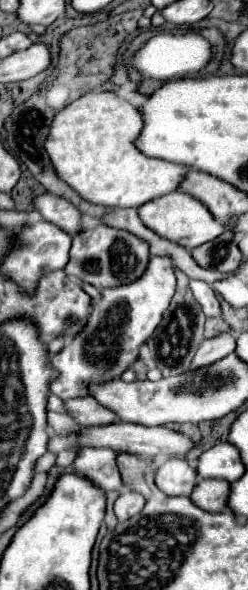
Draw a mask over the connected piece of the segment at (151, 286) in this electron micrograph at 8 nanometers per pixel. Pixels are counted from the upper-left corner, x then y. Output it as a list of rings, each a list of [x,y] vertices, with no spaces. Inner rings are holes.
[[[150,256],[146,272],[138,280],[124,286],[100,290],[100,298],[92,300],[92,310],[88,322],[84,324],[84,330],[80,330],[70,340],[70,344],[66,344],[58,354],[50,358],[52,366],[60,372],[56,384],[50,386],[50,392],[66,402],[72,398],[90,396],[90,386],[120,378],[122,372],[128,370],[128,366],[138,358],[140,346],[160,324],[162,314],[166,312],[174,296],[174,288],[176,276],[172,270],[172,260]]]

